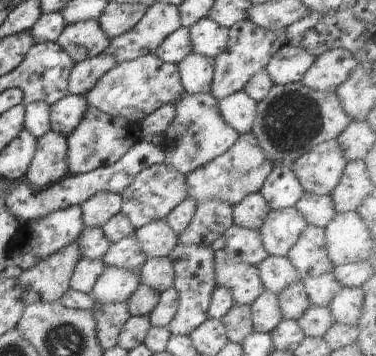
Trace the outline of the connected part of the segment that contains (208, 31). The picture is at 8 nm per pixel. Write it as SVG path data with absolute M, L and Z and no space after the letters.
M208 16L202 18L197 24L193 24L188 29L193 53L214 59L227 48L229 30L223 26L219 26Z

